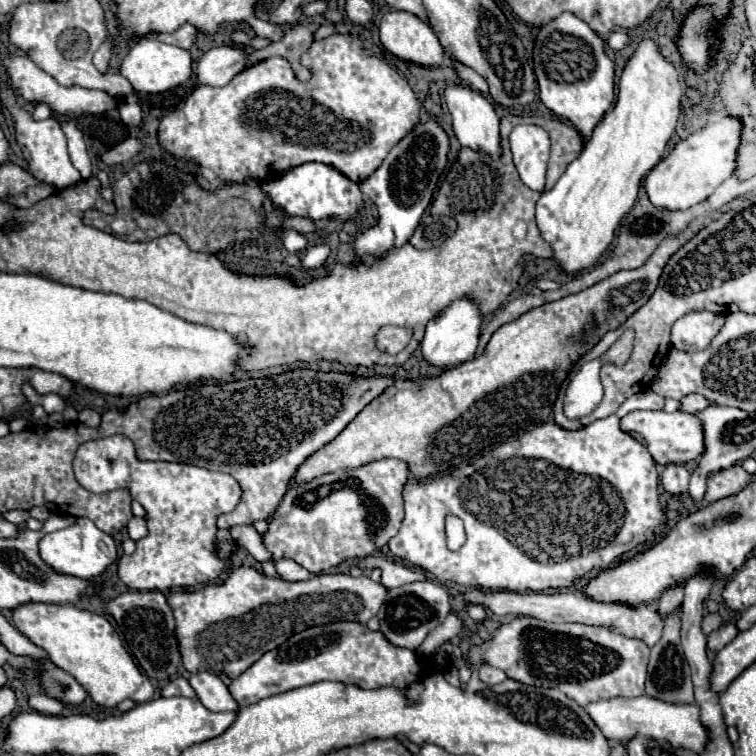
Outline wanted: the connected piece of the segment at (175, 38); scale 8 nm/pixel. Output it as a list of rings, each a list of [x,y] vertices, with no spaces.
[[[183,26],[173,34],[149,34],[147,38],[157,38],[161,42],[167,42],[167,44],[173,44],[173,46],[179,46],[179,48],[191,48],[195,34],[197,32],[195,32],[193,26]]]

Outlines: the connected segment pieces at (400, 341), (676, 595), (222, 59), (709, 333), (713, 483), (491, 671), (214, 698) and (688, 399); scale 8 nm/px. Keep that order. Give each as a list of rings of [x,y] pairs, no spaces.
[[[389,326],[389,328],[381,328],[381,332],[377,332],[377,346],[389,354],[401,352],[405,348],[405,344],[409,344],[409,340],[411,340],[411,332],[407,328]]]
[[[675,584],[667,588],[659,598],[659,612],[661,616],[667,616],[671,610],[675,610],[683,602],[683,584]]]
[[[215,46],[203,54],[197,64],[197,80],[207,86],[225,86],[229,80],[245,70],[247,66],[247,50],[241,46]]]
[[[691,312],[671,328],[671,346],[681,352],[699,352],[719,332],[723,316],[715,312]]]
[[[735,464],[731,468],[715,472],[707,480],[705,502],[715,502],[715,500],[721,500],[725,496],[737,494],[747,482],[749,482],[749,474],[741,468],[741,464]]]
[[[485,664],[485,666],[479,668],[479,680],[481,680],[483,684],[495,686],[495,684],[501,684],[505,678],[507,678],[505,672],[501,672],[501,670],[493,668],[493,666],[487,666],[487,664]]]
[[[199,672],[189,676],[189,684],[197,692],[199,702],[211,712],[237,712],[239,704],[231,696],[229,688],[213,672]]]
[[[689,394],[689,396],[685,396],[683,400],[681,400],[681,410],[685,410],[685,412],[699,412],[699,410],[705,410],[707,406],[711,406],[713,402],[711,400],[707,400],[705,396],[701,396],[701,394]]]

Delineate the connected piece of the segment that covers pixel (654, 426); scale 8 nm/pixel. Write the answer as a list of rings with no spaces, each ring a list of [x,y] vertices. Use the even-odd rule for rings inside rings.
[[[633,410],[621,418],[621,430],[635,434],[643,440],[649,454],[657,464],[685,464],[697,460],[703,452],[703,428],[693,414],[685,412],[651,412],[651,410]]]

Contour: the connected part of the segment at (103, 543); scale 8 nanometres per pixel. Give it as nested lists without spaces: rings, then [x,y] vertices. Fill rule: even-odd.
[[[79,518],[73,526],[47,534],[39,542],[39,552],[41,552],[41,558],[57,572],[79,576],[79,578],[99,576],[119,558],[115,540],[109,534],[105,534],[103,530],[99,530],[89,518]]]

